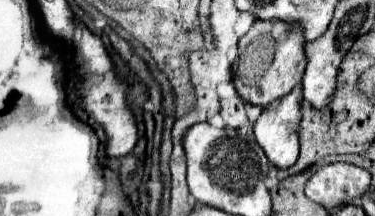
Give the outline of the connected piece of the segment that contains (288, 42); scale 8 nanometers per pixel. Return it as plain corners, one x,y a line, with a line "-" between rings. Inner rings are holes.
259,20
239,40
239,54
237,54
237,60
233,62
233,72
239,72
239,76
235,76
233,84
237,94
245,102
265,108
267,104
289,94
293,86
301,82
307,58
303,50
303,36
299,32
301,32
299,26
291,26
281,20
269,20
269,22
-
271,38
275,44
273,60
271,60

